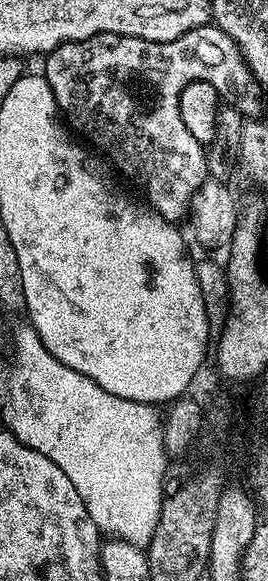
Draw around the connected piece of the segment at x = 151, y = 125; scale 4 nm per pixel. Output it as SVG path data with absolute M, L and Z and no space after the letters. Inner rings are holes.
M206 23L202 27L190 30L186 34L179 36L177 40L171 40L170 42L150 42L149 40L134 38L133 36L103 32L85 40L75 40L69 44L60 44L54 51L47 53L45 60L48 61L44 64L42 75L47 80L50 90L54 94L57 109L62 113L63 119L73 129L76 127L78 131L85 132L112 159L112 164L118 171L125 172L130 179L136 180L137 186L144 191L145 197L143 196L143 199L149 208L154 209L162 218L173 222L180 222L183 216L185 219L192 207L192 199L195 196L195 192L209 179L208 161L210 156L206 151L205 145L200 144L198 138L194 138L194 134L190 134L190 130L186 130L186 122L182 122L180 95L182 94L182 90L186 90L186 86L191 80L205 80L214 85L217 90L225 90L224 88L244 88L247 84L250 84L248 66L244 63L244 57L240 55L239 46L222 29L213 26L211 23Z

